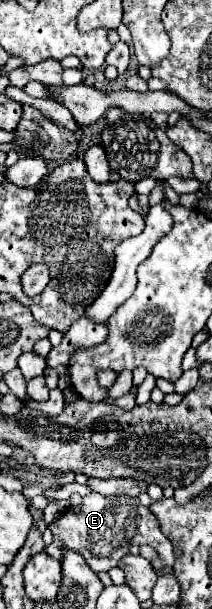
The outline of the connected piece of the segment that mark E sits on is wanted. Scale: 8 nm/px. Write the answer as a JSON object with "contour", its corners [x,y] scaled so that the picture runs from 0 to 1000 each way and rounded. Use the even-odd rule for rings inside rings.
{"contour":[[[458,808],[392,818],[373,831],[325,831],[288,851],[231,860],[231,870],[250,877],[250,890],[212,897],[212,906],[231,913],[259,913],[259,920],[288,920],[288,897],[297,900],[354,900],[354,906],[392,910],[392,916],[420,923],[420,929],[448,939],[505,939],[561,926],[580,913],[608,910],[618,890],[670,890],[731,900],[750,916],[778,929],[811,931],[825,923],[816,895],[792,882],[759,872],[759,860],[741,860],[741,847],[722,847],[656,821],[608,814],[476,814]]]}

